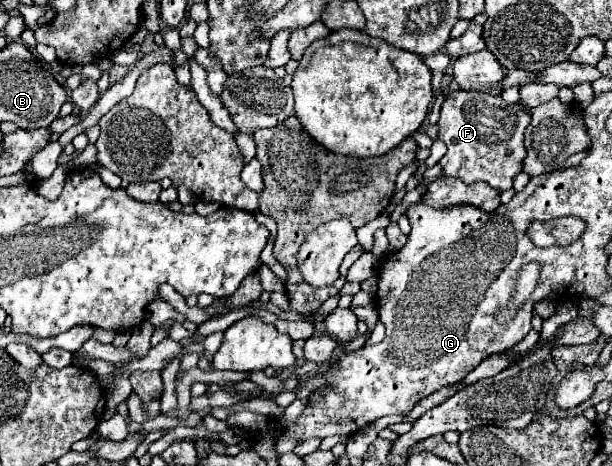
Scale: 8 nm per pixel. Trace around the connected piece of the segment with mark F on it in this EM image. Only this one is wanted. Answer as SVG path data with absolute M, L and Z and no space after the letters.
M456 90L442 102L438 124L438 138L448 146L448 152L440 160L446 176L458 176L466 182L482 180L500 190L512 188L512 180L522 172L526 156L524 130L530 124L530 114L526 110L486 92Z

